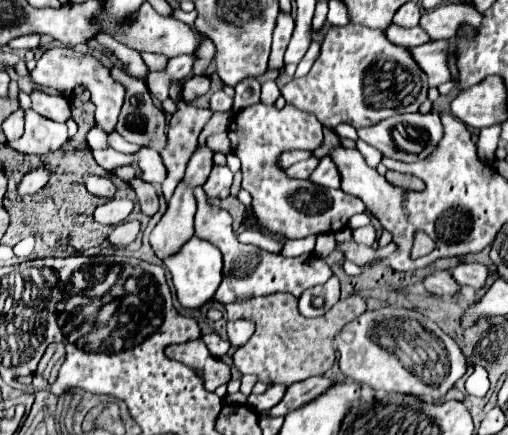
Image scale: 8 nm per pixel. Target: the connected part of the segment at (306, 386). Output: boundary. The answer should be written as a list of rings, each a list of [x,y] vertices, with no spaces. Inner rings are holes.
[[[314,376],[314,378],[302,380],[302,382],[294,382],[292,386],[288,386],[282,402],[276,404],[274,408],[270,408],[270,414],[286,416],[288,412],[302,408],[304,404],[322,396],[330,386],[334,386],[334,380],[328,376]]]

